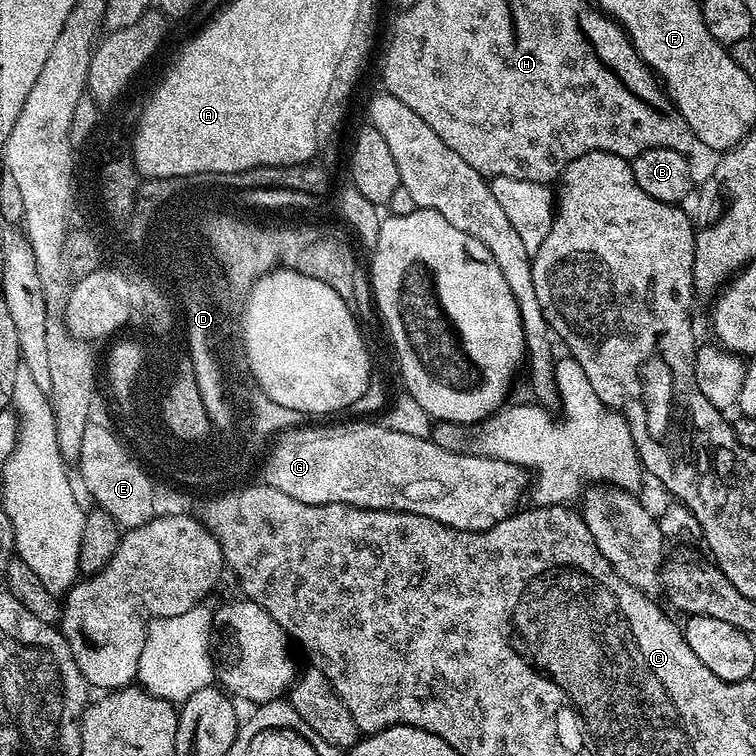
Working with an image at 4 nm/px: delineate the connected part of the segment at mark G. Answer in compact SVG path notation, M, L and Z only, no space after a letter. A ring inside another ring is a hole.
M360 418L348 422L352 424L336 424L333 428L299 426L285 431L271 445L263 461L263 483L269 484L274 490L282 490L282 494L290 494L290 498L298 498L298 502L349 504L387 512L413 512L463 532L490 530L490 526L502 522L521 507L520 499L523 496L525 499L530 476L517 464L511 464L509 460L496 460L492 456L473 454L471 451L451 452L450 449L435 444L432 438L396 432L384 422L367 422L367 419Z

